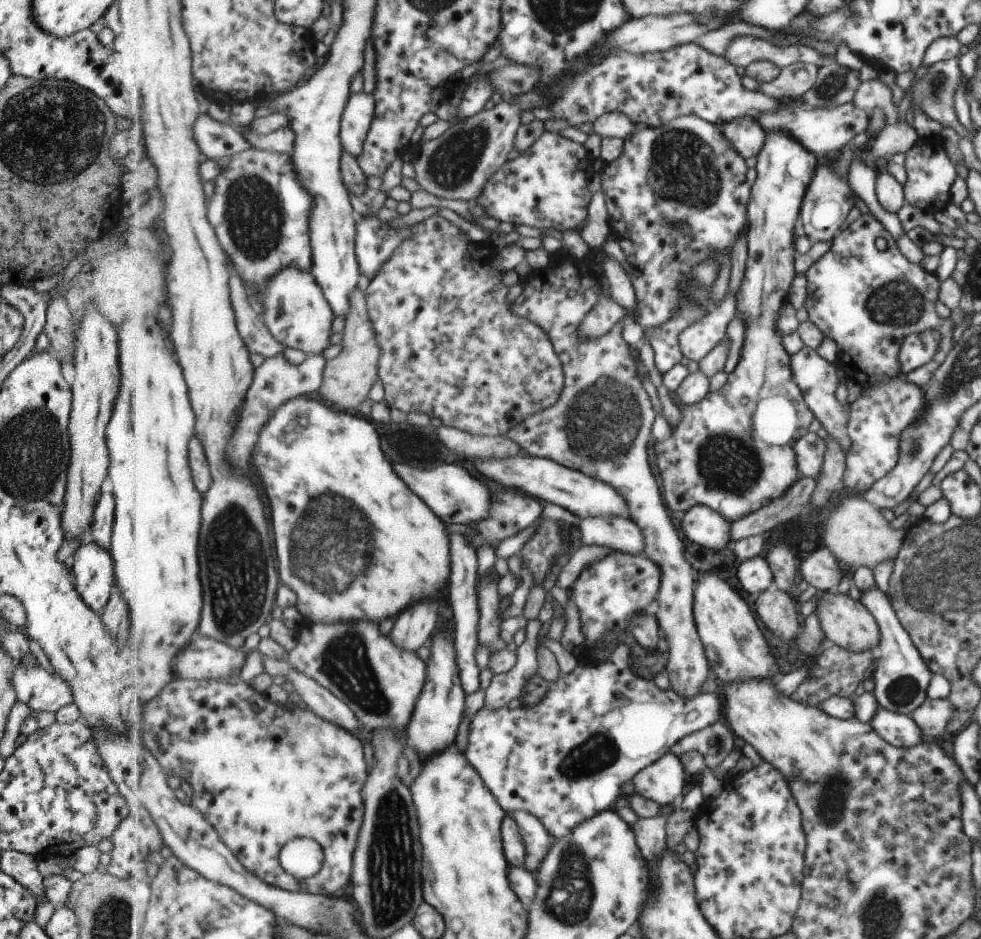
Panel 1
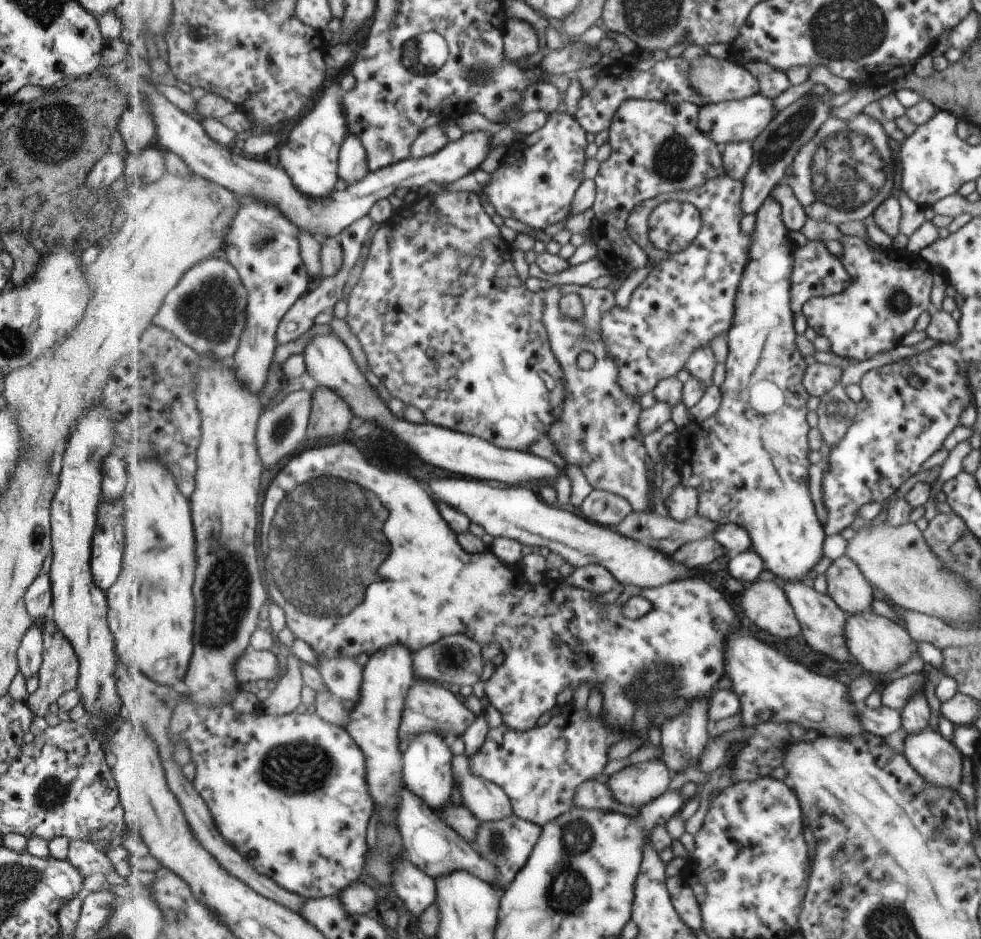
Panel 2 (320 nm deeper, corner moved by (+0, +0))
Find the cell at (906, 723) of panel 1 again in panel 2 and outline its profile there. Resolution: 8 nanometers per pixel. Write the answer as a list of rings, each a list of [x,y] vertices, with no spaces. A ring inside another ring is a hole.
[[[925,729],[906,735],[902,754],[924,781],[935,787],[958,789],[961,754],[940,733]]]

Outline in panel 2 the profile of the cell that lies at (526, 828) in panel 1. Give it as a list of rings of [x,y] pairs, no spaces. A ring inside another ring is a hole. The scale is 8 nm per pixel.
[[[455,755],[453,760],[456,786],[463,795],[463,804],[481,821],[498,821],[514,814],[511,799],[498,784],[477,776],[470,765],[470,758]]]

